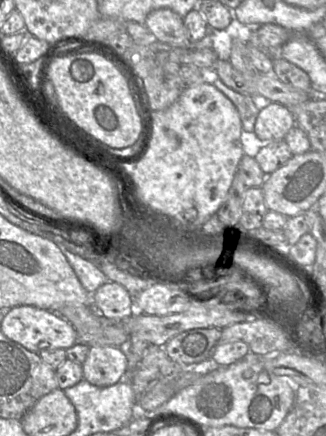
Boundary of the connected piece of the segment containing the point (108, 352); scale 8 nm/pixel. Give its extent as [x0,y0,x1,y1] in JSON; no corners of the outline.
[82,346,127,387]

